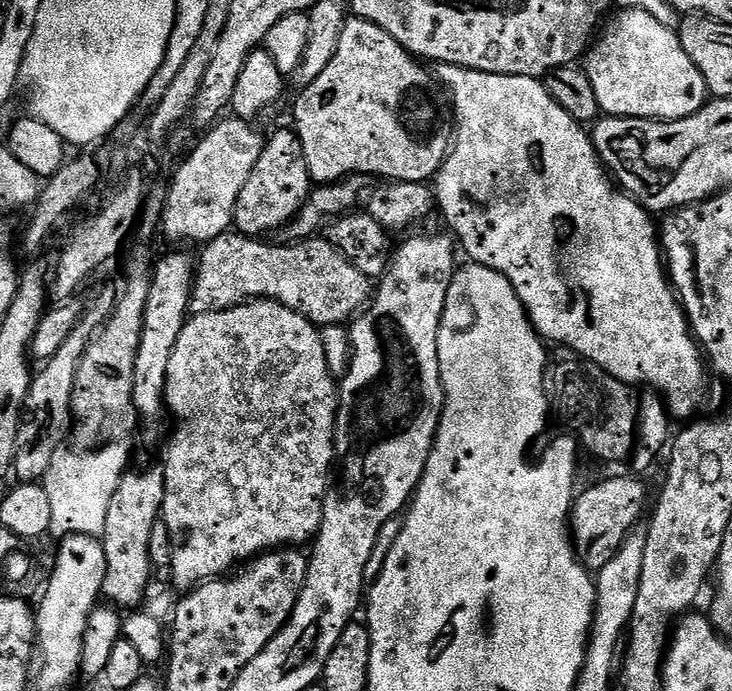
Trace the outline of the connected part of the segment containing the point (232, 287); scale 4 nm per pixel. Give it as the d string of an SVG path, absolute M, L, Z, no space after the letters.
M235 230L205 243L196 267L196 285L192 287L192 316L230 310L250 300L276 300L282 306L305 316L317 326L344 326L371 301L374 284L366 274L351 264L335 245L324 238L302 240L300 243L264 244L263 239L244 236Z

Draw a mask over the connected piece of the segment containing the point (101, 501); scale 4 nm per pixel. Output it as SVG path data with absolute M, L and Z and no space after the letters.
M108 442L97 452L56 453L54 462L50 462L50 470L44 475L42 486L50 498L52 518L51 535L56 538L86 534L99 537L106 526L106 510L110 510L110 498L114 498L114 490L118 490L118 482L129 471L128 448L124 444Z

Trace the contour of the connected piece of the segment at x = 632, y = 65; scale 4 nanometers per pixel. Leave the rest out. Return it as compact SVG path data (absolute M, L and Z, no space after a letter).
M633 6L616 15L601 38L599 35L588 50L584 58L584 69L605 115L642 117L647 120L681 120L704 106L707 88L701 72L683 50L679 33L673 29L671 31L664 23L666 22L649 9Z

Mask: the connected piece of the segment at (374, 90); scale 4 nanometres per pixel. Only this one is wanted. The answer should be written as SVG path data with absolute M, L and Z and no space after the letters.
M352 18L347 21L344 29L341 30L337 52L330 60L329 65L322 71L322 74L319 74L318 78L314 78L312 84L303 89L304 93L296 100L294 131L296 137L302 142L302 154L306 154L306 166L317 185L334 185L345 178L355 177L355 172L361 172L364 176L385 176L383 179L388 182L414 182L415 184L423 184L435 177L449 154L454 128L451 123L449 123L450 125L444 124L443 118L440 117L440 112L436 109L436 96L432 93L432 76L423 67L427 68L417 57L407 52L399 42L390 38L390 34L386 34L386 30L382 30L374 22L363 18Z

